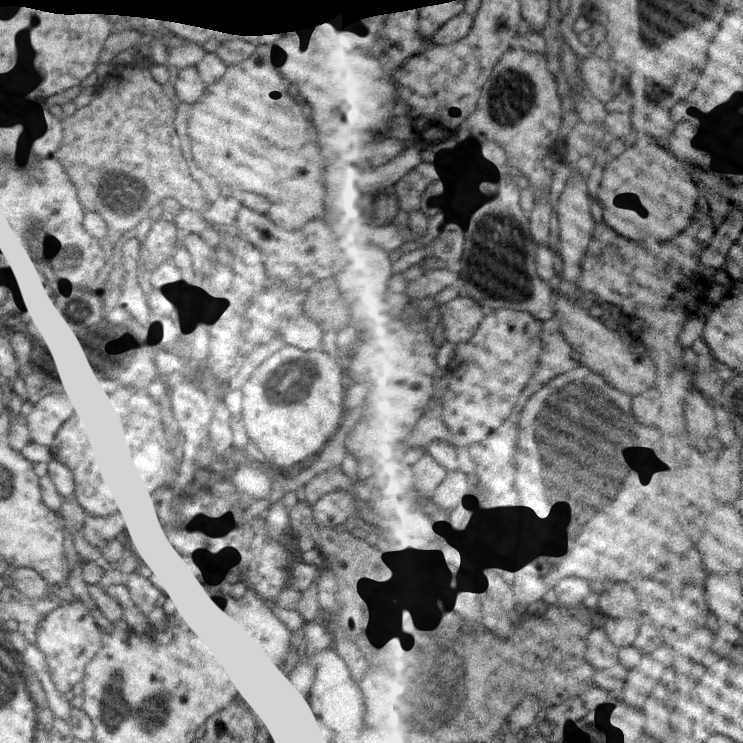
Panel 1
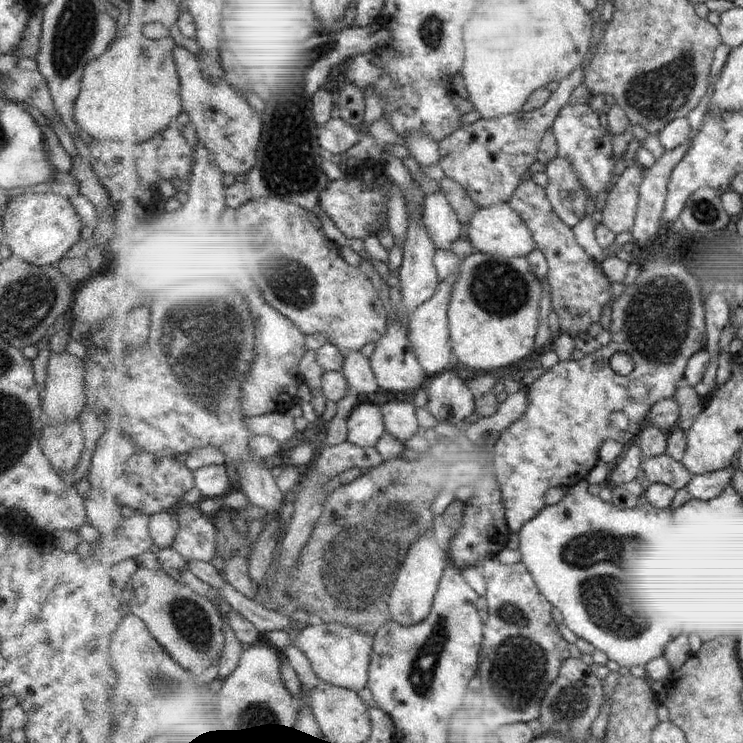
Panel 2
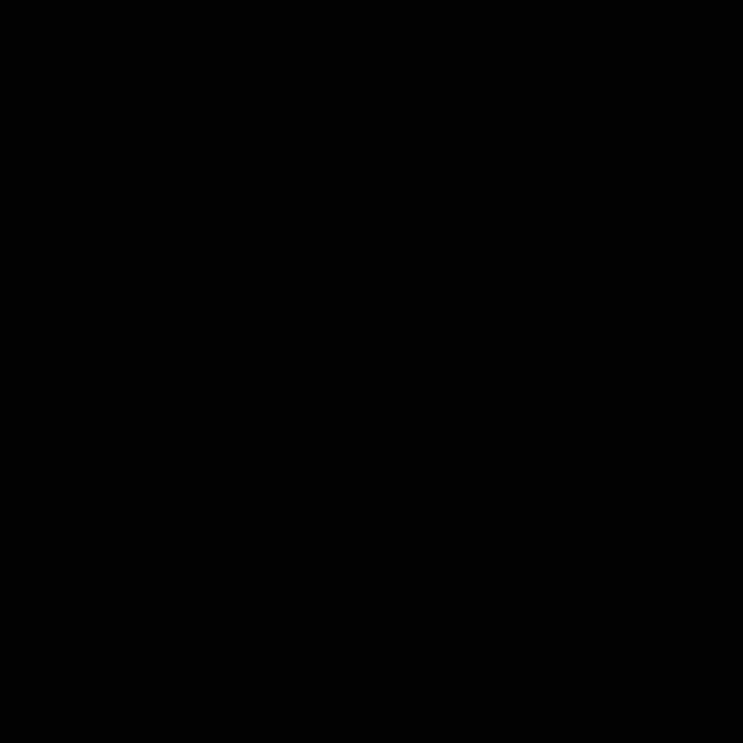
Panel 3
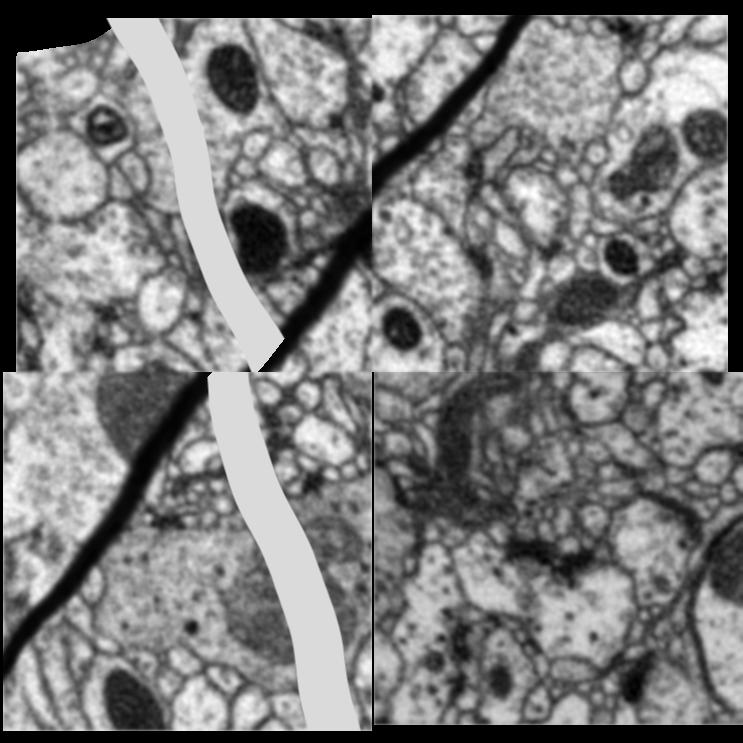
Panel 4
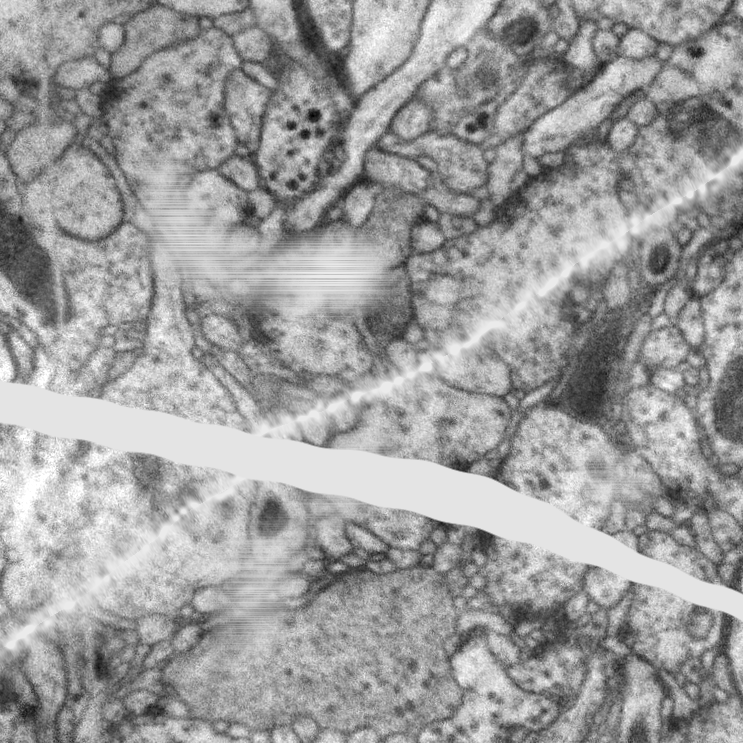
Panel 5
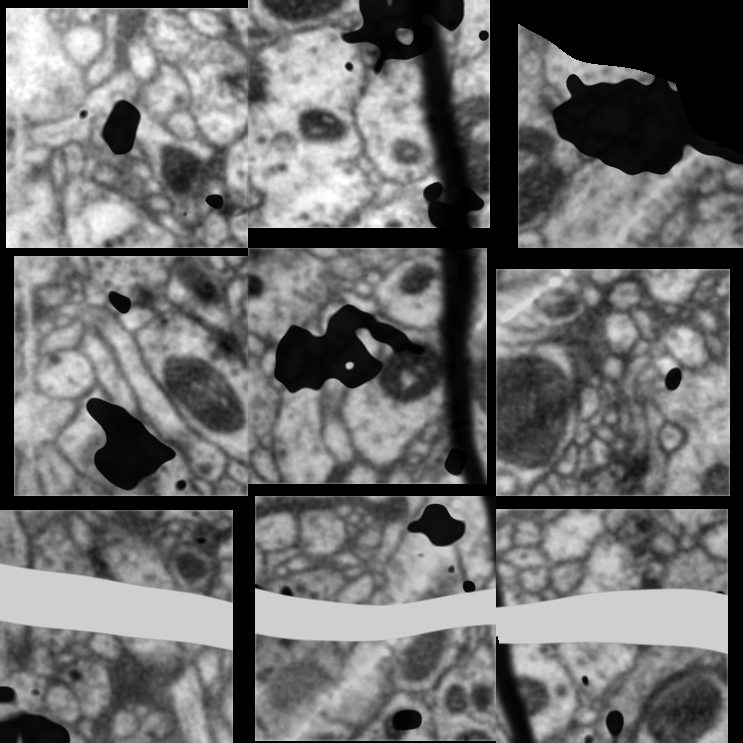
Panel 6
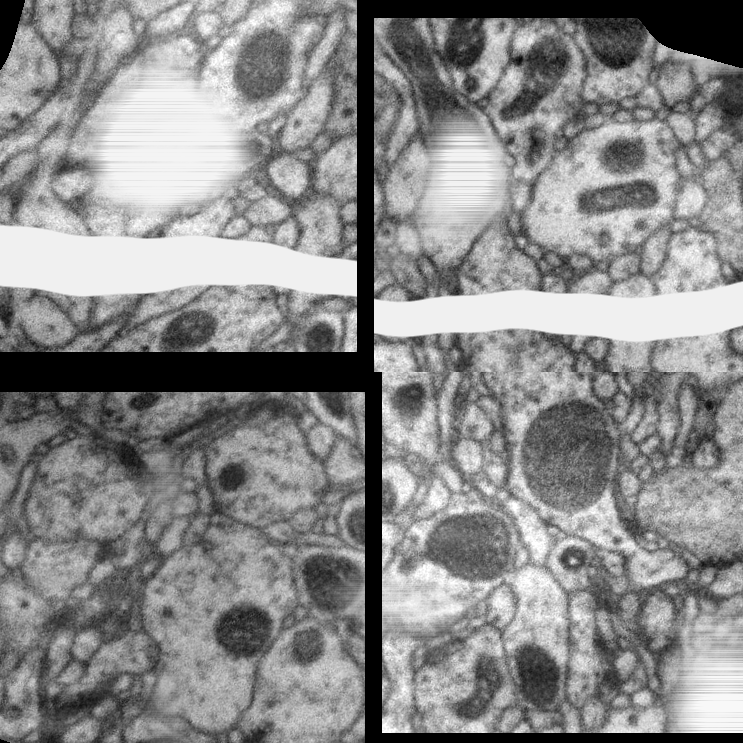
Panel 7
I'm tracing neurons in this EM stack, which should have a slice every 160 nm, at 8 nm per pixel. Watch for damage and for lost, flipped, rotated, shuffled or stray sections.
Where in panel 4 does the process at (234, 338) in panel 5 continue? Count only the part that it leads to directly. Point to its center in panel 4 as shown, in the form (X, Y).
(291, 298)

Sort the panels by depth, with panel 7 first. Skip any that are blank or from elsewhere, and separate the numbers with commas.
7, 6, 2, 1, 4, 5

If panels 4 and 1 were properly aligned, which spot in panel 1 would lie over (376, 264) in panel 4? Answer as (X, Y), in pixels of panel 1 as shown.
(310, 321)

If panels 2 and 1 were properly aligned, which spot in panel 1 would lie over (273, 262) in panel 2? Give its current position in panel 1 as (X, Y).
(513, 370)

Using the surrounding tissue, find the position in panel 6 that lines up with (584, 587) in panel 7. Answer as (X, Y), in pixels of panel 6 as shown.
(583, 283)

